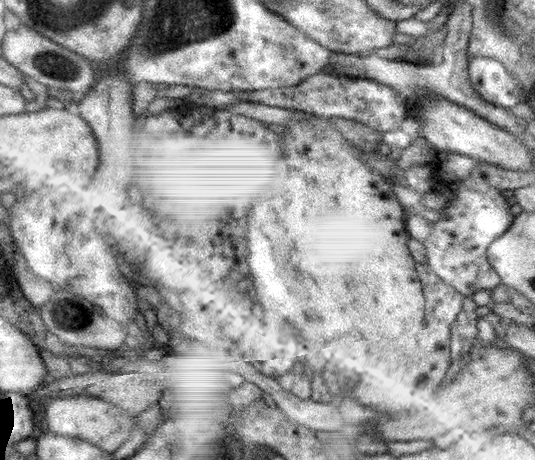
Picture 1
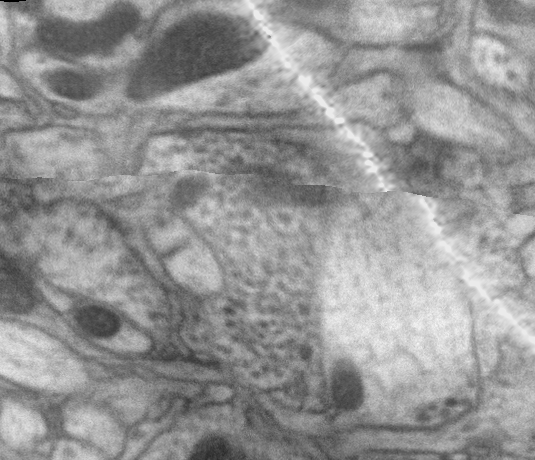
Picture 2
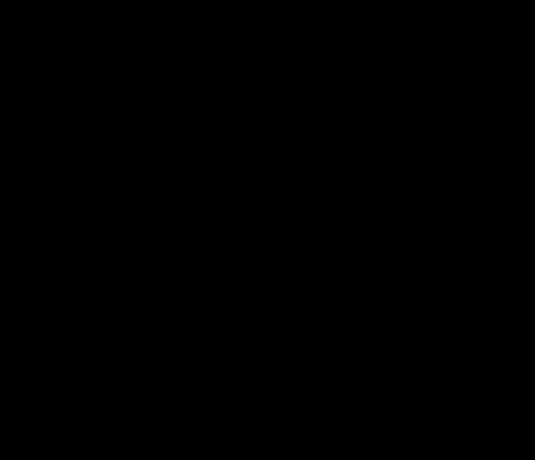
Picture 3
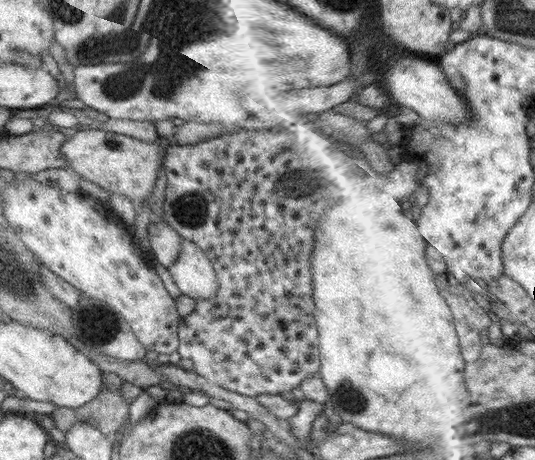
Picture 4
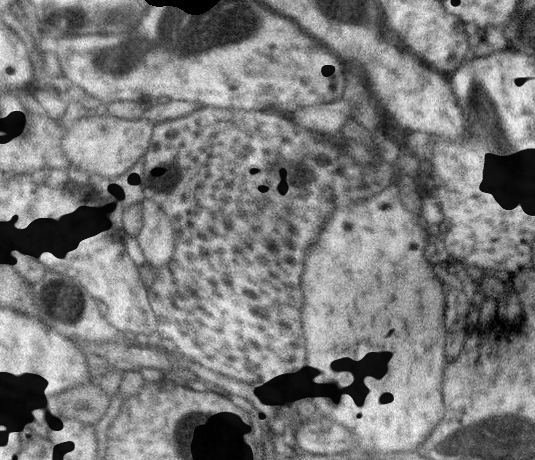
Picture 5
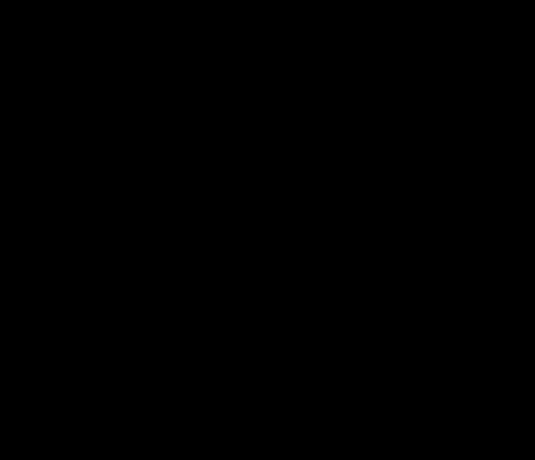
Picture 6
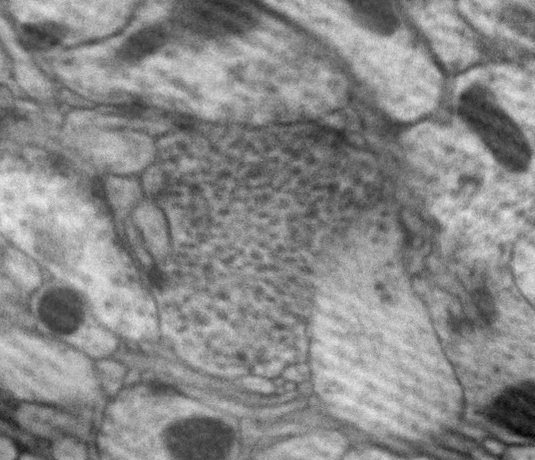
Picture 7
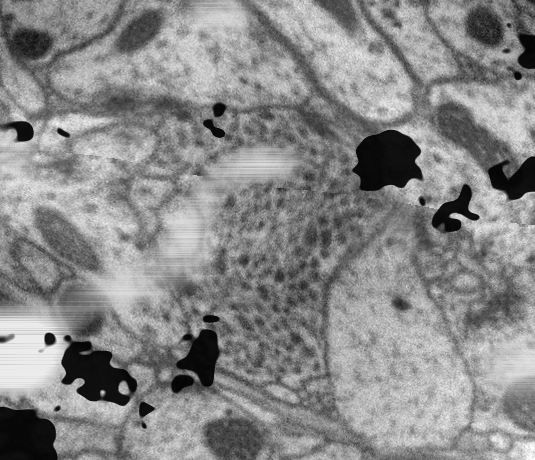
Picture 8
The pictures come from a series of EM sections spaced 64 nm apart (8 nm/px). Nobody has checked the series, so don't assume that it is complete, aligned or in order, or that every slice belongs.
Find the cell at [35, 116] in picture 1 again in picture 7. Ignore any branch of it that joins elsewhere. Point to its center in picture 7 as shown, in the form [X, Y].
[112, 151]

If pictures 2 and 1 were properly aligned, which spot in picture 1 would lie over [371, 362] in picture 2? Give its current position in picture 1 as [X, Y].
[322, 341]

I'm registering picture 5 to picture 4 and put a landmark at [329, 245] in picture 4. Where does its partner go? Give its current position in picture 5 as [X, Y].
[321, 240]

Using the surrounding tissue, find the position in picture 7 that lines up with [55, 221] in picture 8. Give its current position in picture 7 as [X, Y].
[42, 221]

